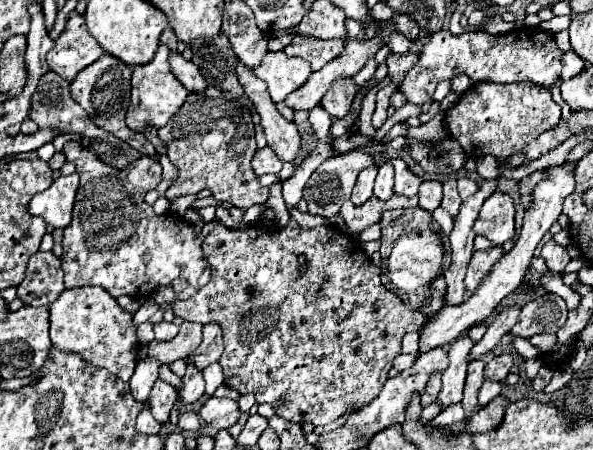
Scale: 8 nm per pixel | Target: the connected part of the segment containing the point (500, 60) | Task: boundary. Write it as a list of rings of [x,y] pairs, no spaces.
[[[521,27],[505,35],[489,35],[485,29],[467,29],[461,35],[437,31],[423,45],[417,63],[407,71],[401,91],[409,103],[423,105],[433,97],[439,81],[453,79],[457,73],[467,73],[473,81],[531,81],[541,87],[551,87],[551,83],[561,75],[559,59],[561,49],[555,45],[551,33],[545,33],[539,27]]]

